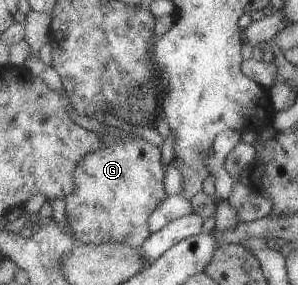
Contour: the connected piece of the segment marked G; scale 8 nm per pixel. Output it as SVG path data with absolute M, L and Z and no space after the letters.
M96 132L101 138L101 143L104 145L100 150L95 150L89 152L82 157L79 165L76 167L73 180L73 193L70 193L66 198L67 207L67 221L69 223L69 228L73 232L73 238L79 240L82 244L106 244L109 242L115 242L118 244L123 244L132 248L140 248L152 235L149 220L152 213L161 207L166 201L168 193L166 193L166 185L164 185L164 179L166 179L166 165L162 163L162 149L158 145L152 145L150 141L144 139L132 139L131 135L125 135L124 139L114 135L114 133L106 132Z

